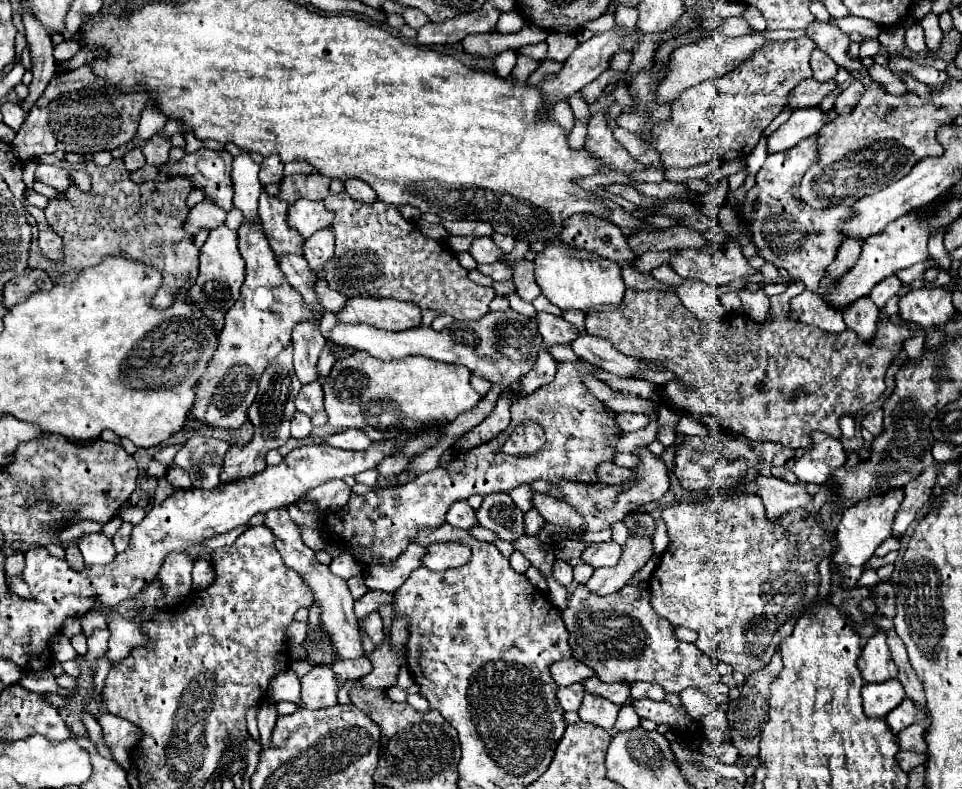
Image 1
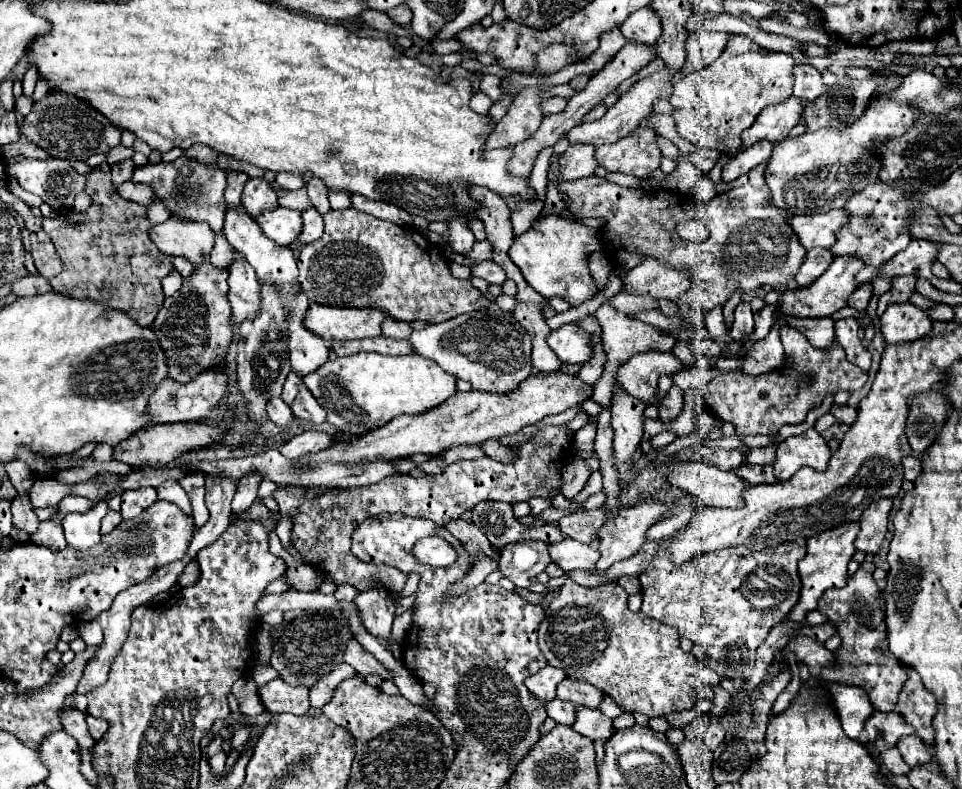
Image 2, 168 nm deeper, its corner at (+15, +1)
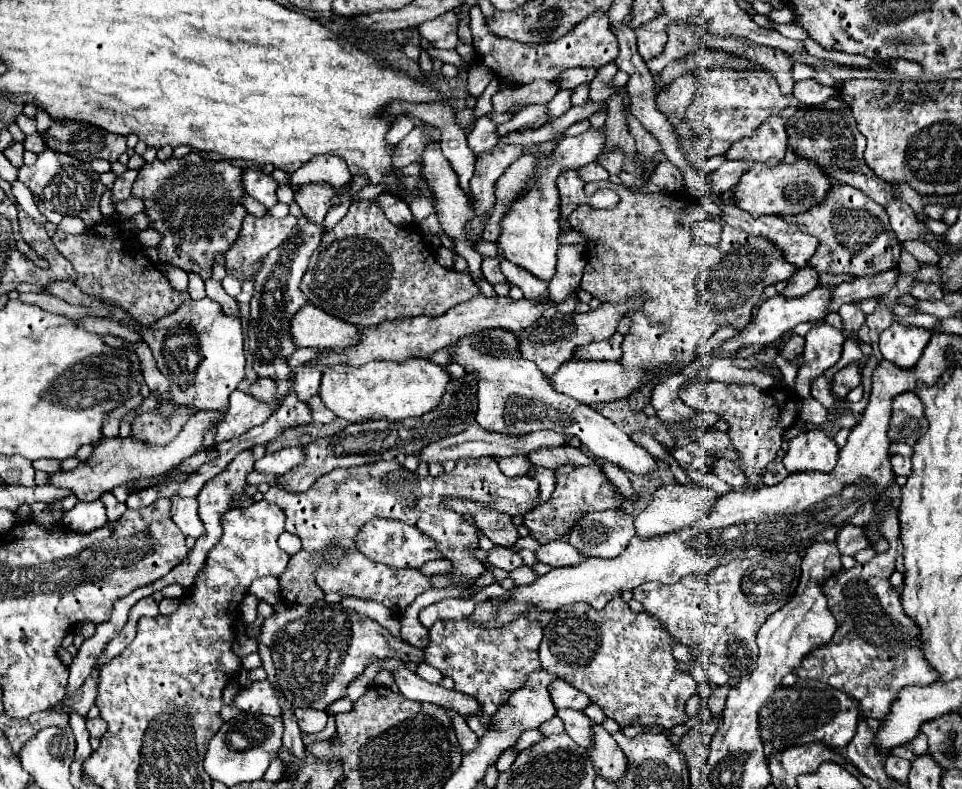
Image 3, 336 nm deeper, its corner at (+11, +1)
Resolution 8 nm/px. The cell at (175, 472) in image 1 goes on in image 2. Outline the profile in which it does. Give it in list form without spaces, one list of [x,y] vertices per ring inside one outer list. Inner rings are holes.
[[[173,480],[163,482],[161,486],[157,486],[157,496],[159,496],[161,500],[169,500],[169,502],[177,504],[183,512],[191,514],[189,496],[187,496],[187,494],[185,494],[185,490],[179,486],[179,482],[173,482]]]

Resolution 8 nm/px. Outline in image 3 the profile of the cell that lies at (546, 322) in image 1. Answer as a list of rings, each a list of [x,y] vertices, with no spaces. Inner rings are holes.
[[[615,332],[609,340],[591,342],[589,346],[579,348],[575,354],[575,360],[619,360],[621,342],[623,342],[623,336],[619,332]]]

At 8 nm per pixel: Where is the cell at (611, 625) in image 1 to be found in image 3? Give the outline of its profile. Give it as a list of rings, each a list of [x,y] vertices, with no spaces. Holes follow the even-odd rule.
[[[613,598],[603,610],[595,610],[589,604],[575,604],[553,612],[551,622],[543,630],[539,660],[547,672],[585,692],[591,702],[599,704],[609,718],[621,724],[621,728],[641,724],[673,728],[687,722],[685,702],[697,692],[697,682],[693,676],[677,672],[675,658],[671,654],[673,644],[675,638],[665,630],[665,624],[659,618],[653,618],[649,612],[637,614],[627,606],[627,602]]]

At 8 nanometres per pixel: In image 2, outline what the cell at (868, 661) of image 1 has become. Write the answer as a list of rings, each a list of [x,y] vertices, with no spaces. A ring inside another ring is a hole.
[[[863,562],[859,570],[849,576],[847,586],[839,590],[827,590],[817,610],[827,616],[829,620],[837,622],[839,636],[843,638],[843,644],[835,650],[837,664],[831,670],[823,670],[825,682],[841,682],[841,684],[853,684],[865,688],[865,692],[871,698],[871,704],[875,710],[891,712],[897,704],[897,694],[907,680],[905,668],[901,662],[885,652],[887,634],[885,634],[885,614],[883,614],[883,596],[873,580],[875,564]]]

